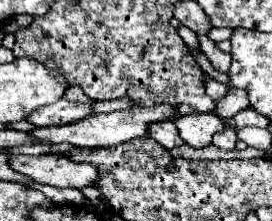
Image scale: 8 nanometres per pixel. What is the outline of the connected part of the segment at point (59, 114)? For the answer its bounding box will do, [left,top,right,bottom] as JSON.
[29,99,93,127]

